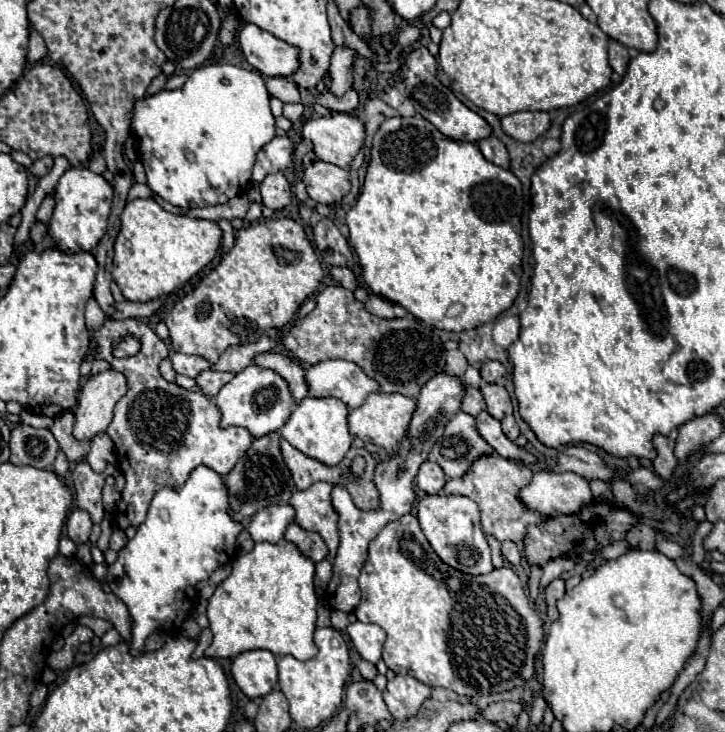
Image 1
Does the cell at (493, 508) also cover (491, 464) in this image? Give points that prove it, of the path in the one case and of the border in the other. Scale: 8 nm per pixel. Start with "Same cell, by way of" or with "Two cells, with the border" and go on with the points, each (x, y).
Same cell, by way of (489, 486)

